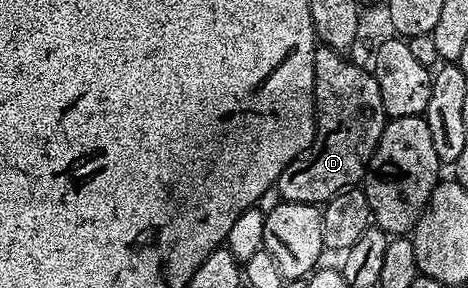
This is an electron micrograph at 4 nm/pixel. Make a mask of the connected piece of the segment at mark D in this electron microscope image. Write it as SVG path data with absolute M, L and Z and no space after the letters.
M317 46L314 57L314 118L316 121L316 136L311 145L299 155L278 177L275 190L280 191L279 198L285 203L314 203L323 205L334 198L339 191L346 191L355 187L364 178L376 151L378 141L384 132L386 116L382 105L382 93L378 89L378 81L371 70L363 71L356 63L351 63L348 57L333 47Z

